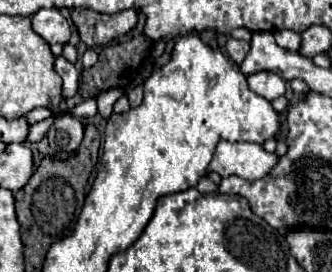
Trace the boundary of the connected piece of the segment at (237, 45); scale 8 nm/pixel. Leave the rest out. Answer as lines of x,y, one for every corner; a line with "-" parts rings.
229,38
229,40
227,40
227,44
225,44
225,48
227,48
229,58
231,58
235,64
241,64
241,62
243,62
243,58
247,56
247,52
249,52
249,42

